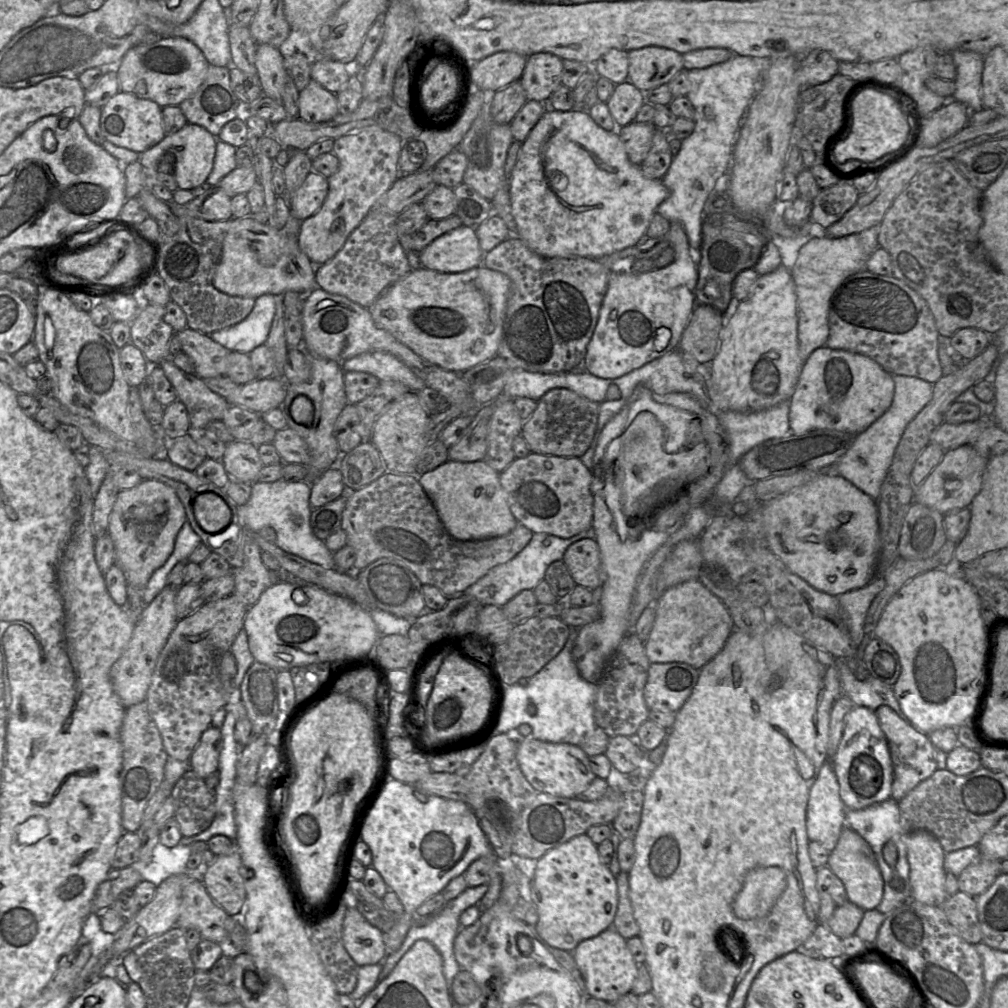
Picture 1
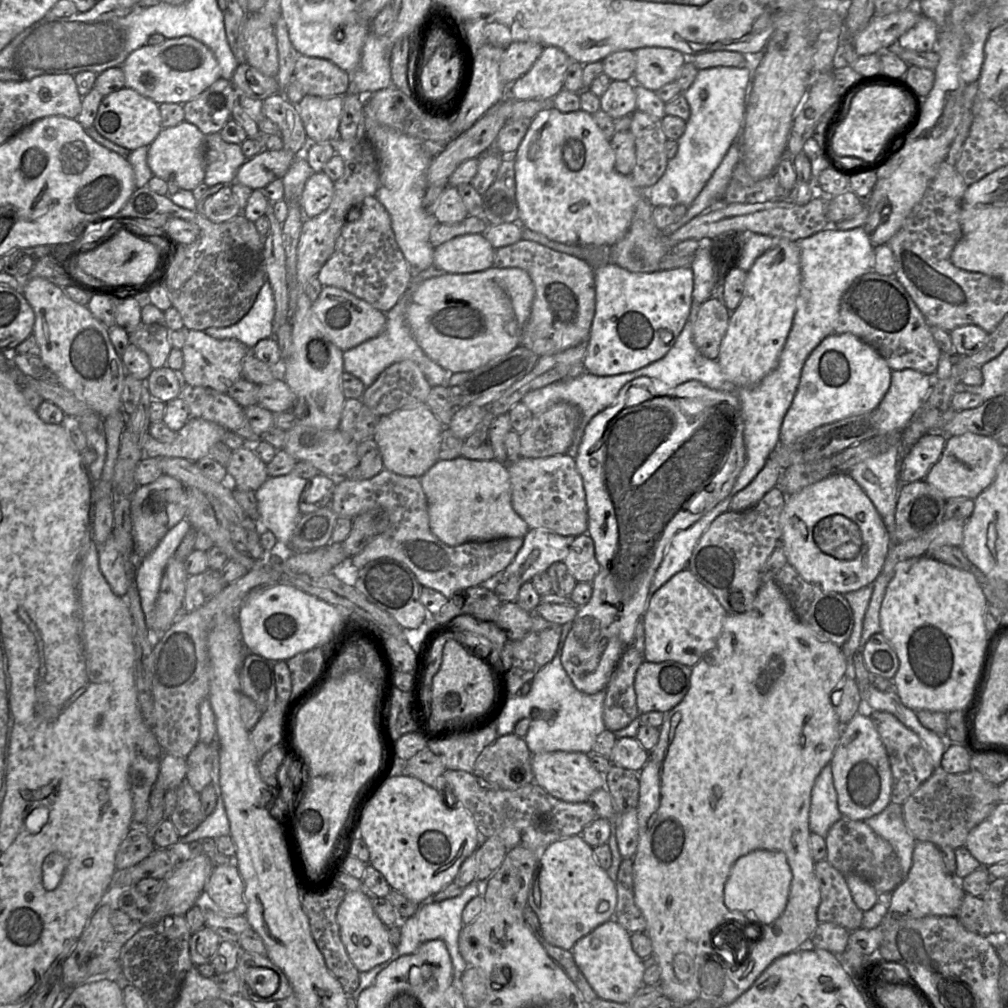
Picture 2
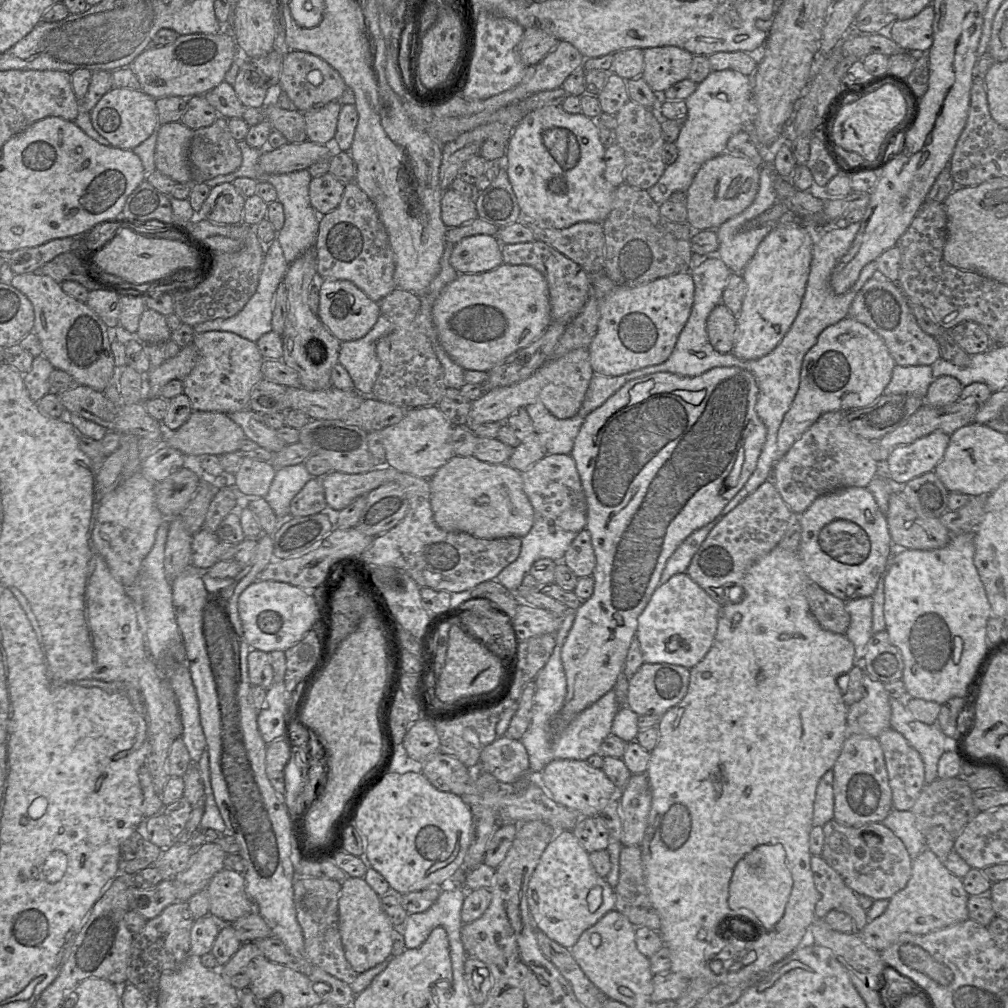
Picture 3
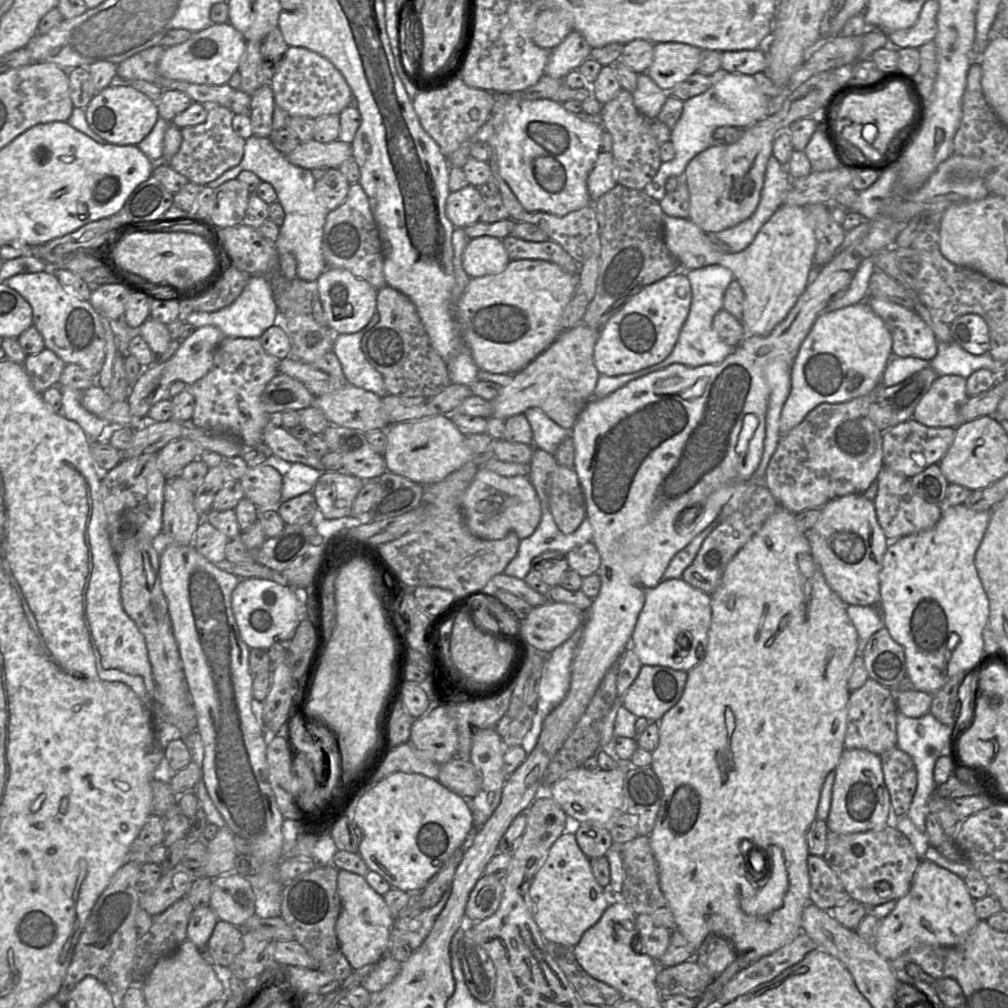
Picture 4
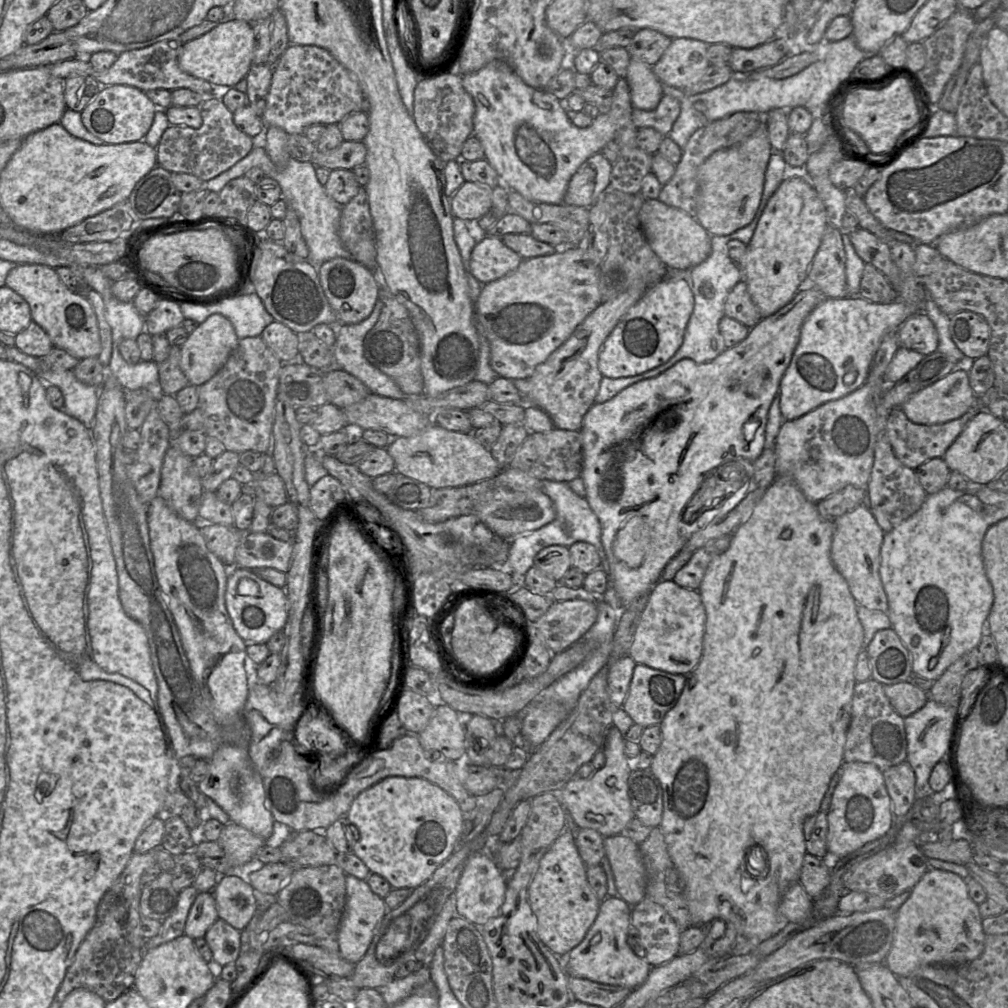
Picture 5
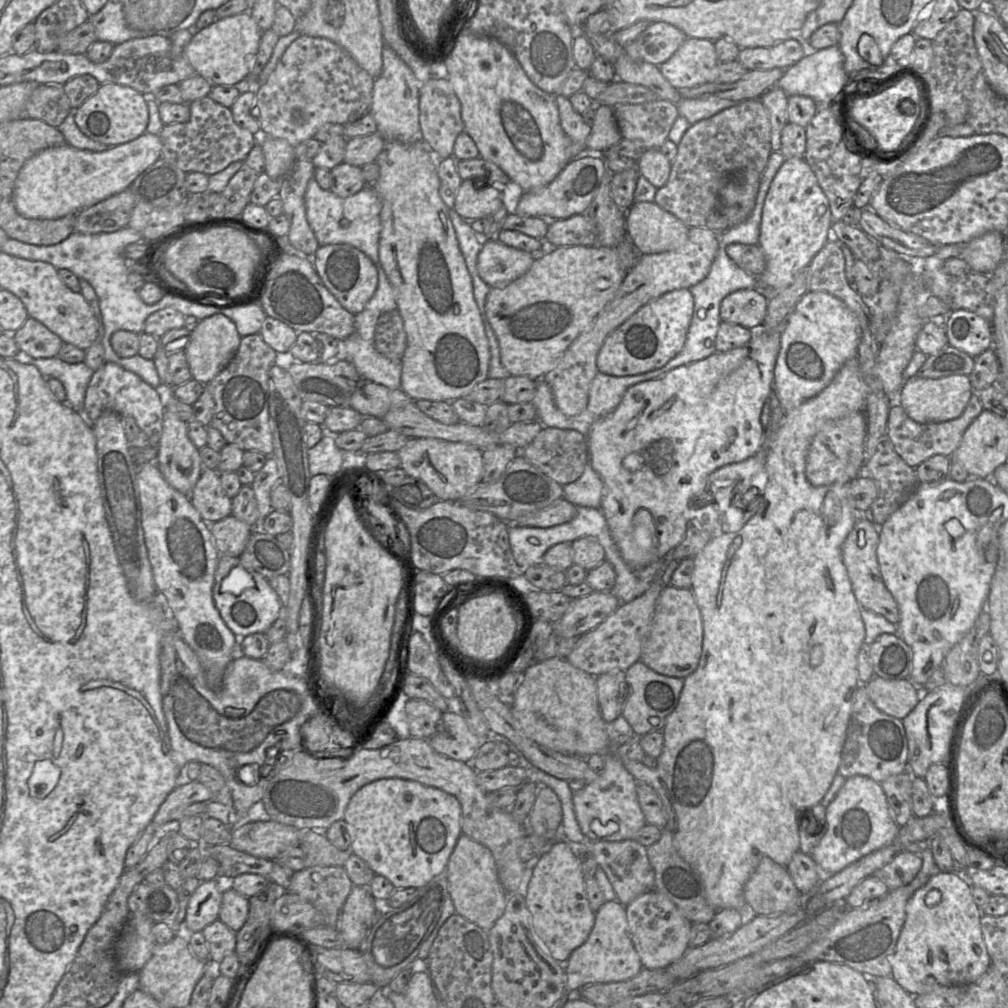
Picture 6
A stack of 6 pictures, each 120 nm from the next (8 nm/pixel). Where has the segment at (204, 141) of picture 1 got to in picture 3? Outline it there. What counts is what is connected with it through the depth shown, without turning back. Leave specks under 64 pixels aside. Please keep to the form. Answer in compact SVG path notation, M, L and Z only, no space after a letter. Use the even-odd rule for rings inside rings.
M179 122L160 125L155 148L156 169L176 183L194 183L189 168L193 130Z

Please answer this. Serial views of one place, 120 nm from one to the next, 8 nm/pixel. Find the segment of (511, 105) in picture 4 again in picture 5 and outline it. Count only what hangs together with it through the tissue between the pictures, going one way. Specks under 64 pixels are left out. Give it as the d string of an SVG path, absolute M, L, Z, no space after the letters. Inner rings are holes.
M494 60L476 72L462 75L462 85L464 89L471 95L475 104L475 113L473 116L473 135L480 141L483 147L484 159L487 160L488 163L495 169L501 182L505 184L509 190L518 192L527 200L548 204L563 203L569 181L573 174L590 156L601 152L603 147L608 142L615 140L616 125L608 113L600 112L598 116L593 119L589 127L578 128L568 118L564 101L558 100L555 96L546 93L542 89L535 89L527 85L504 61Z

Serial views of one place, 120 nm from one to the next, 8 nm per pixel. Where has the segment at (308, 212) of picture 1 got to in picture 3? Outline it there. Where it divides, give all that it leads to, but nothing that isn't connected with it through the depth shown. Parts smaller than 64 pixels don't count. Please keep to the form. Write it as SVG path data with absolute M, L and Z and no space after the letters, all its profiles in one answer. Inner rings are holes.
M330 172L313 177L309 184L310 202L315 211L323 216L341 202L345 184Z

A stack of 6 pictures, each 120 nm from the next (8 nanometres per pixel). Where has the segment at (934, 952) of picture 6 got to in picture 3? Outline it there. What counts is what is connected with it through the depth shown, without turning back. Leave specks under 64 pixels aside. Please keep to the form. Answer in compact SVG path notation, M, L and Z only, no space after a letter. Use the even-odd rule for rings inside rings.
M926 847L912 861L911 877L906 886L889 899L889 905L881 916L869 921L861 931L857 932L868 947L881 952L892 945L903 933L924 935L969 919L968 898L962 879L950 873L943 861Z

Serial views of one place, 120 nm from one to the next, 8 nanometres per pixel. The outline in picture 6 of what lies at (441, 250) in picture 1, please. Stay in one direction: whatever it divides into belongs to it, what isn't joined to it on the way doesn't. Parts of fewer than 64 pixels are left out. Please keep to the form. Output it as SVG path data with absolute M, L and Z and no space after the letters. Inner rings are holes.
M495 237L483 239L477 270L490 288L502 286L526 273L535 257L536 254L507 246Z

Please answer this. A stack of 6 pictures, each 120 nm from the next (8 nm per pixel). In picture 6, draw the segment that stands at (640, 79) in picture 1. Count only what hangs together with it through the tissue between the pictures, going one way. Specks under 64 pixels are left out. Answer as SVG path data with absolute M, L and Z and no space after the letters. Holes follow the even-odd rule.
M686 38L672 57L659 66L659 70L678 90L713 82L718 64L713 41Z

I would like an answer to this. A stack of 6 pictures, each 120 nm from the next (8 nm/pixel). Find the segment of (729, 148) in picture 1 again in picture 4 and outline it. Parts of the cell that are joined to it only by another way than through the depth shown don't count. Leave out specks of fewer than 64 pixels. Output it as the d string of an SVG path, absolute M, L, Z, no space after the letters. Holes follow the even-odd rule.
M720 72L714 77L713 85L704 93L683 102L683 112L671 130L671 142L675 149L675 157L662 162L651 182L644 191L658 202L665 196L665 182L670 176L684 175L688 163L700 152L711 147L713 133L721 126L745 129L769 115L780 101L773 101L766 95L751 75L742 73Z

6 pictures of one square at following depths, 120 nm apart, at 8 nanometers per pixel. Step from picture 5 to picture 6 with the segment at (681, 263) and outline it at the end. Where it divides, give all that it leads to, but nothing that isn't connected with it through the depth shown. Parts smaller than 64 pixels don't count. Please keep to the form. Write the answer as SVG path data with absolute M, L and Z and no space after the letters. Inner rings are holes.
M633 202L626 211L626 235L642 254L676 250L688 237L688 226L653 202Z

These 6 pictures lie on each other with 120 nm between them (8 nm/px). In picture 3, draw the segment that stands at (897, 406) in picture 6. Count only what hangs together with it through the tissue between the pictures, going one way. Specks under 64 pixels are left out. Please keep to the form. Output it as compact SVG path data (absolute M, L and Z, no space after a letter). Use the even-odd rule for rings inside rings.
M935 431L911 444L896 447L883 464L888 478L896 486L902 486L913 478L934 471L949 442L950 435Z

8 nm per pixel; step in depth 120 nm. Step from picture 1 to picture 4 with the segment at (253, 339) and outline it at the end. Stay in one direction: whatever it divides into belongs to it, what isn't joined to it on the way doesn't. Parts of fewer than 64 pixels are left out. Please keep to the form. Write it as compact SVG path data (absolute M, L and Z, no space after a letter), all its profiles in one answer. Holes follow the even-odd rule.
M251 276L242 293L232 304L215 312L193 312L186 317L185 322L195 329L215 326L225 337L259 339L268 328L279 323L279 312L269 277Z

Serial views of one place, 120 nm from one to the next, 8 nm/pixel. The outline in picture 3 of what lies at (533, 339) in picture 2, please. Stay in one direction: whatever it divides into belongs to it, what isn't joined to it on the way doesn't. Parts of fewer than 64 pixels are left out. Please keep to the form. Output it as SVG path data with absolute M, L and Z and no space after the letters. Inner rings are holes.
M543 241L502 245L502 258L505 264L532 266L545 277L549 289L552 322L570 323L581 312L591 295L591 275Z

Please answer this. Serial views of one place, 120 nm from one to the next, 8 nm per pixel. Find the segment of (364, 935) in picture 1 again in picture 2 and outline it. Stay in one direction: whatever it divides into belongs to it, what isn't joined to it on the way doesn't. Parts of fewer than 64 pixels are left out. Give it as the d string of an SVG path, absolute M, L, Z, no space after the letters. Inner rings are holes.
M366 890L346 892L337 911L337 923L341 941L359 972L365 972L389 961L394 954L387 927L378 918Z

